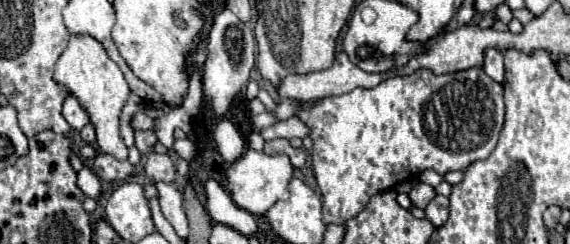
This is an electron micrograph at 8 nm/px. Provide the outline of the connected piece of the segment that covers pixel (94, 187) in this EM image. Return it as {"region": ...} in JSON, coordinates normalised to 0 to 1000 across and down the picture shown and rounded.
{"region":[[[144,684],[137,701],[137,766],[147,783],[151,807],[161,807],[161,816],[172,816],[182,783],[179,734],[158,684]]]}

